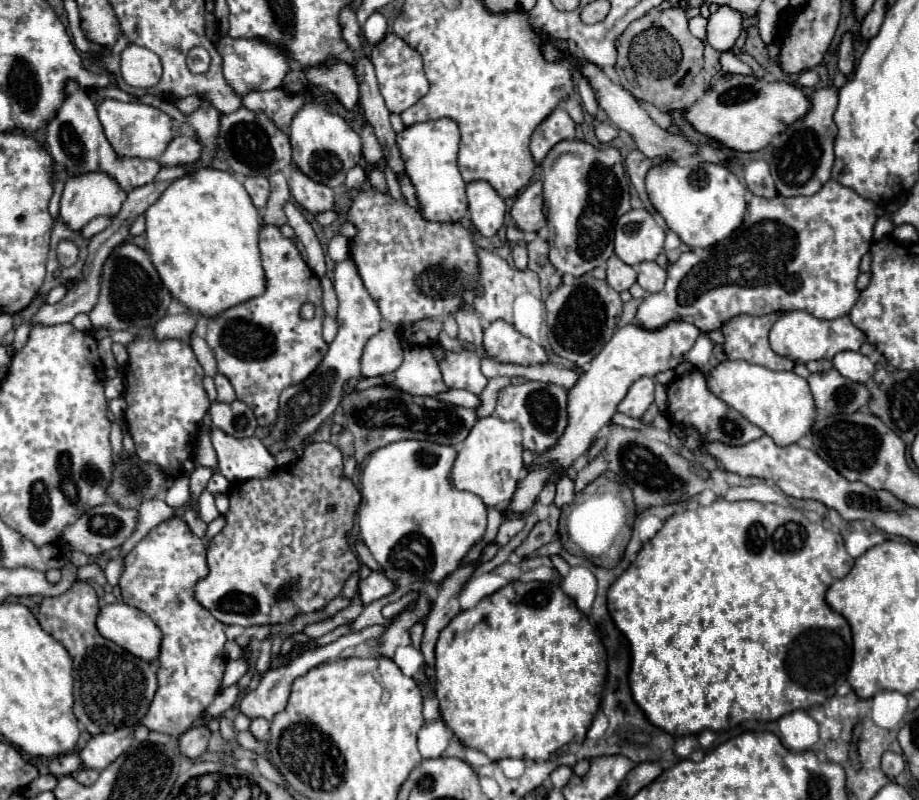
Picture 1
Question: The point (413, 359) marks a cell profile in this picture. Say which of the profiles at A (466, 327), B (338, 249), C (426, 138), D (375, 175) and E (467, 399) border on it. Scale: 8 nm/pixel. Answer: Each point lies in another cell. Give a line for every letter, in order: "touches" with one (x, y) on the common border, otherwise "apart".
A: apart
B: apart
C: apart
D: apart
E: touches (444, 392)

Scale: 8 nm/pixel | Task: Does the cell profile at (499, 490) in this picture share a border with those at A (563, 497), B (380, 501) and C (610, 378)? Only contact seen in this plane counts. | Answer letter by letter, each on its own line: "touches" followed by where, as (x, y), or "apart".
A: apart
B: touches (462, 489)
C: touches (515, 490)

